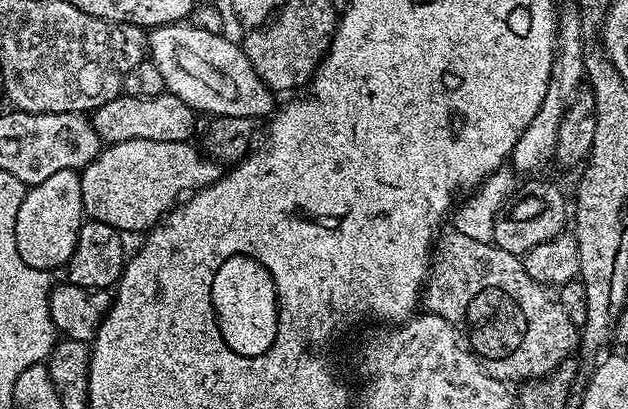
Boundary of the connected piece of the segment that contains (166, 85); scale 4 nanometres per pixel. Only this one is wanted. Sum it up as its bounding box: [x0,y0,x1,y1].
[147,23,276,118]

